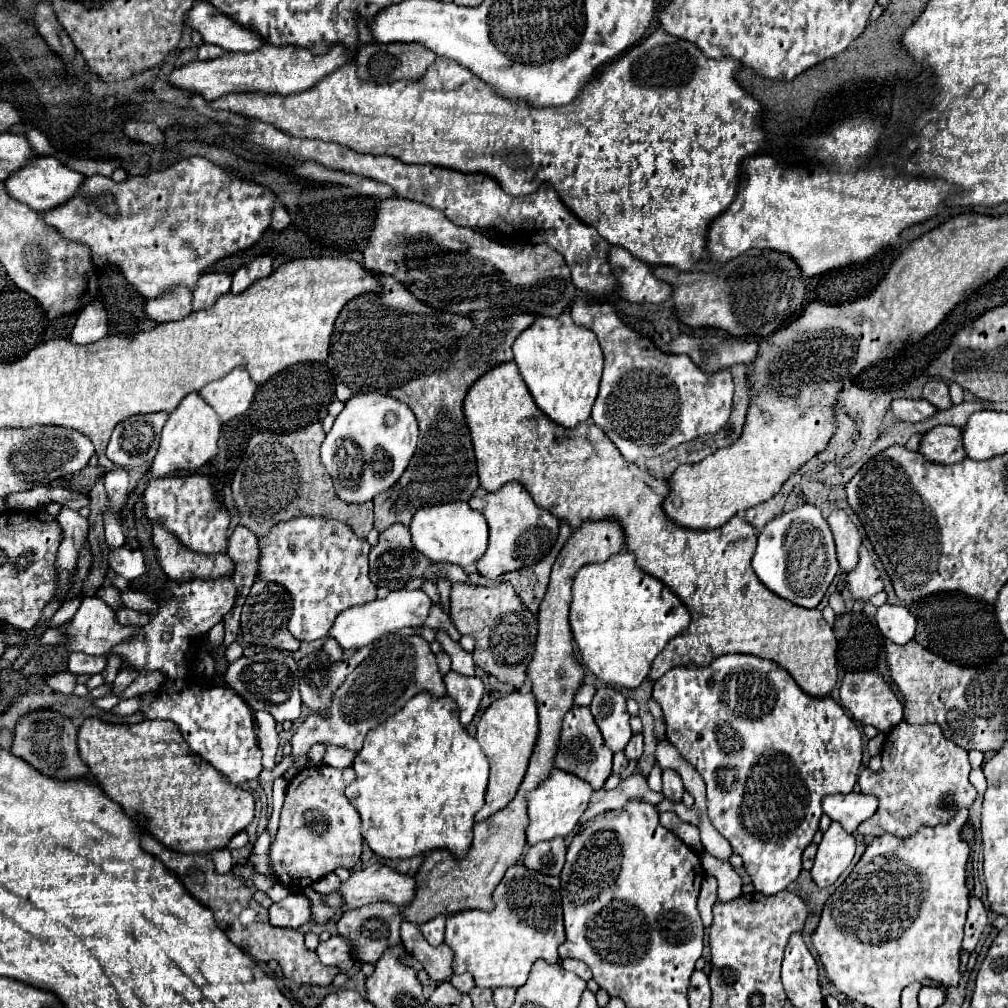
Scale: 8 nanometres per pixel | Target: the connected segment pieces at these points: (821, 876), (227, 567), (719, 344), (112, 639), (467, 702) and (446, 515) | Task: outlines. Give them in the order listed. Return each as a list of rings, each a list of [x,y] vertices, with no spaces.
[[[832,823],[830,829],[824,833],[822,843],[818,845],[818,853],[812,867],[812,879],[818,887],[832,885],[842,871],[852,863],[856,853],[856,839],[854,835],[846,833],[840,823]]]
[[[156,525],[154,529],[154,547],[156,547],[156,559],[160,567],[166,571],[170,579],[184,579],[188,581],[194,577],[204,579],[216,579],[220,575],[234,573],[234,563],[228,555],[200,555],[188,551],[184,545],[176,545],[178,539],[170,535],[166,529]]]
[[[678,335],[666,345],[668,353],[688,355],[702,371],[714,373],[736,363],[750,365],[756,359],[758,343],[732,337],[690,337]]]
[[[84,597],[84,601],[82,601],[80,609],[76,611],[76,615],[70,621],[58,625],[58,629],[68,639],[68,645],[66,645],[68,651],[72,651],[72,653],[86,653],[86,655],[106,655],[114,645],[130,639],[138,631],[136,627],[118,625],[118,621],[114,619],[112,607],[108,607],[98,597]]]
[[[450,671],[444,675],[444,685],[446,685],[446,695],[458,703],[460,711],[460,723],[466,727],[480,705],[480,699],[484,695],[484,685],[480,677],[464,677],[456,671]]]
[[[462,501],[418,509],[412,517],[410,533],[416,551],[420,551],[434,563],[454,563],[460,567],[470,567],[484,555],[488,545],[486,519]]]

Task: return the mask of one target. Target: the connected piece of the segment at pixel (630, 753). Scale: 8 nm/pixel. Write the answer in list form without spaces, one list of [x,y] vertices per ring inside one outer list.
[[[642,733],[632,735],[632,739],[630,739],[630,743],[626,745],[624,753],[626,753],[628,759],[640,759],[640,755],[642,755]]]

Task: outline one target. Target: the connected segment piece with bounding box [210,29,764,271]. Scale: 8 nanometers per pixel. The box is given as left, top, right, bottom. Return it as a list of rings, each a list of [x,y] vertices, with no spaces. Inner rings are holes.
[[[656,29],[648,39],[642,39],[638,45],[634,45],[630,51],[626,51],[622,57],[612,61],[600,75],[594,75],[592,81],[584,87],[584,93],[576,97],[572,105],[562,107],[548,107],[548,109],[528,109],[528,105],[512,105],[512,101],[504,101],[496,89],[492,89],[488,83],[480,81],[470,69],[464,69],[462,65],[456,65],[456,61],[448,61],[448,57],[438,57],[436,63],[428,67],[424,77],[420,79],[404,79],[404,81],[392,81],[392,83],[372,83],[362,81],[356,75],[356,59],[348,59],[344,67],[338,67],[334,73],[326,75],[322,81],[318,81],[312,89],[302,91],[302,95],[266,95],[266,93],[228,93],[224,97],[218,97],[210,103],[212,109],[226,109],[232,113],[238,113],[246,119],[258,119],[264,123],[274,125],[276,129],[300,137],[300,139],[320,139],[320,141],[334,141],[340,145],[346,145],[354,149],[356,153],[372,153],[372,155],[390,155],[394,159],[400,159],[404,163],[420,163],[420,165],[436,165],[446,169],[456,169],[460,173],[482,173],[490,175],[508,195],[532,195],[540,183],[550,183],[556,193],[560,195],[562,203],[586,225],[596,227],[596,231],[610,243],[626,247],[634,257],[648,265],[670,265],[680,271],[690,271],[694,263],[698,263],[706,249],[706,233],[708,225],[734,201],[736,195],[736,169],[744,155],[754,155],[764,149],[764,131],[760,127],[760,103],[750,97],[736,81],[738,61],[730,57],[722,59],[708,59],[696,45],[690,41],[682,41],[678,37],[672,37],[664,33],[662,29]],[[726,163],[734,163],[730,171],[724,171]]]

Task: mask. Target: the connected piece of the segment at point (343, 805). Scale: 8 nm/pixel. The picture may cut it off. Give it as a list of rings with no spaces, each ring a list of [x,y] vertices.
[[[314,765],[302,769],[288,783],[278,835],[270,847],[274,873],[284,887],[308,887],[338,867],[352,869],[360,859],[360,815],[344,795],[344,789],[354,781],[354,777],[352,767],[334,769],[330,765]]]

